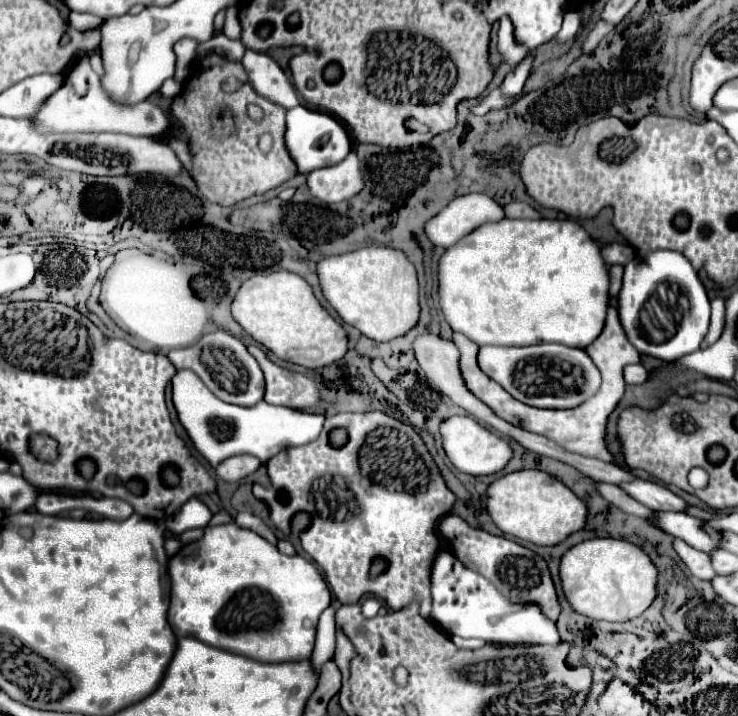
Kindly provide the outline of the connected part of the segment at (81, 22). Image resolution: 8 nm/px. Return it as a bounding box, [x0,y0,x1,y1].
[69,12,103,30]

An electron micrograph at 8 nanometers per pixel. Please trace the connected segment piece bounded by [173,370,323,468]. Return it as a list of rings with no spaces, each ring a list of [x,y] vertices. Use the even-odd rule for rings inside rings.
[[[177,370],[177,374],[173,376],[173,404],[179,422],[187,430],[193,446],[213,468],[221,464],[221,460],[227,460],[227,456],[239,454],[257,456],[261,462],[267,462],[281,450],[313,442],[323,428],[321,414],[299,412],[285,406],[271,406],[265,400],[257,402],[251,408],[227,404],[211,394],[209,388],[191,370]]]

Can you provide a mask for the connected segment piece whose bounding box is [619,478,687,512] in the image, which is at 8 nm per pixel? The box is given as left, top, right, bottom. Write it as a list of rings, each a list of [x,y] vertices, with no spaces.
[[[635,478],[631,482],[623,482],[619,484],[619,488],[623,492],[627,492],[631,498],[639,500],[641,504],[645,504],[651,510],[675,510],[675,512],[683,512],[685,510],[685,500],[675,496],[669,488],[651,482],[651,480],[643,480],[643,478]]]

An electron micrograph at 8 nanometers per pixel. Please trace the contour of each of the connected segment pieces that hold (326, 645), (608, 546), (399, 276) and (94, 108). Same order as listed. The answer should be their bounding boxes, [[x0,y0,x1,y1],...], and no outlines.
[[311,606,335,674],[559,538,657,622],[317,248,419,342],[29,56,169,138]]

